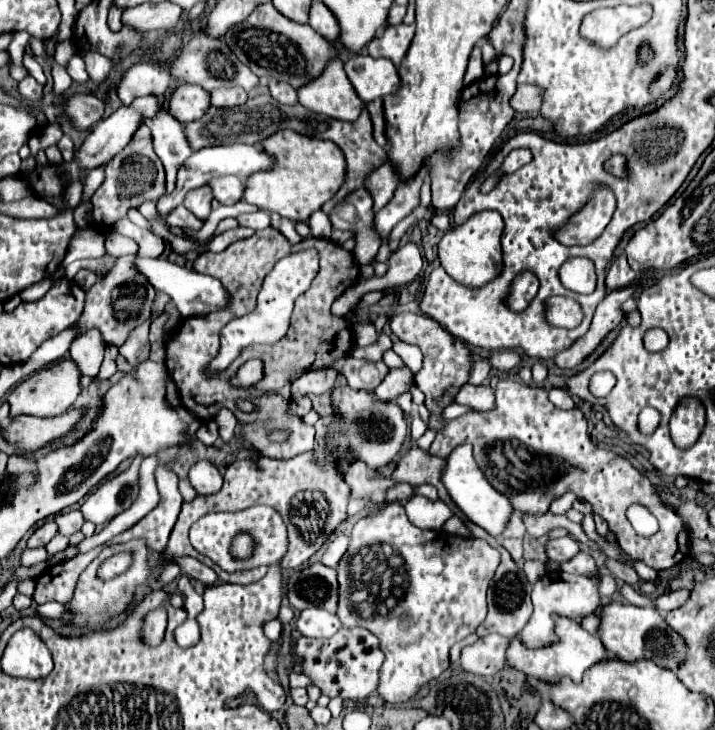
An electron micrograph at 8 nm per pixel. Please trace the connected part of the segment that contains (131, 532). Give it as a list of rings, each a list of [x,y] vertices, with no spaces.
[[[162,467],[156,471],[156,477],[158,477],[158,489],[162,495],[158,507],[152,509],[146,517],[142,517],[142,521],[138,521],[138,525],[132,525],[130,529],[126,529],[126,533],[120,533],[110,543],[126,543],[130,539],[144,537],[150,549],[160,551],[160,553],[166,551],[170,531],[180,513],[182,495],[180,495],[178,477],[174,471]]]

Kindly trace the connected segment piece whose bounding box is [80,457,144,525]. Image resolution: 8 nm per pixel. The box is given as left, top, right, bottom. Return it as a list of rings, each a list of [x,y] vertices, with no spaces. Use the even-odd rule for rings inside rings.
[[[136,457],[124,473],[104,481],[96,493],[86,497],[84,505],[80,507],[86,521],[104,525],[134,503],[134,497],[138,497],[138,469],[142,461],[144,457]]]

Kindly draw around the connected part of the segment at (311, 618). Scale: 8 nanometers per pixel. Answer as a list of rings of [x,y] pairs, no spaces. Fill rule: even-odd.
[[[304,609],[296,619],[296,629],[304,637],[332,637],[342,627],[340,619],[334,613],[326,613],[324,609]]]

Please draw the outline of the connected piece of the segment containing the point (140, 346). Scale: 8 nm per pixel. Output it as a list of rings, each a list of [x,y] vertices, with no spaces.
[[[148,319],[144,325],[134,329],[132,335],[128,337],[128,341],[118,349],[120,355],[134,367],[150,357],[150,341],[148,341],[150,323],[152,323],[152,319]]]

